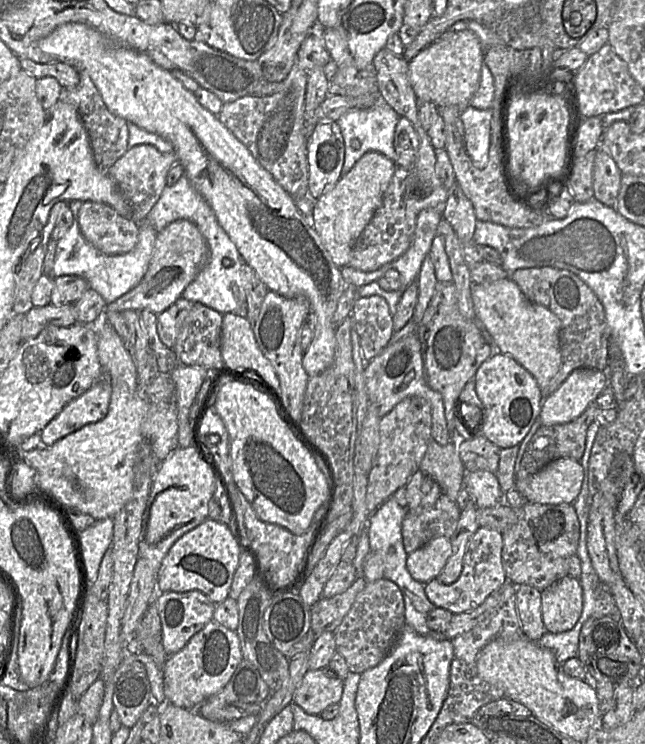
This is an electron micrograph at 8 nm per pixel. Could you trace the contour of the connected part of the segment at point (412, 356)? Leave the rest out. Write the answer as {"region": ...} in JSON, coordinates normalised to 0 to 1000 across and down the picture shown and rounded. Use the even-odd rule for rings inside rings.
{"region":[[[637,446],[619,458],[602,462],[574,487],[569,487],[564,505],[571,534],[584,546],[592,562],[628,535],[654,534],[668,544],[670,577],[668,587],[682,598],[701,593],[701,582],[695,575],[685,531],[665,520],[659,511],[653,460],[643,446]]]}

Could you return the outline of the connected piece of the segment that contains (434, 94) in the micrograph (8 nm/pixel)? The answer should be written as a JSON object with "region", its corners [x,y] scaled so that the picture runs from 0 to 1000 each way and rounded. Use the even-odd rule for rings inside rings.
{"region":[[[727,38],[693,40],[634,83],[634,108],[650,136],[667,136],[678,144],[702,141],[715,149],[729,142],[729,134],[741,120],[749,83],[750,63],[733,42]]]}

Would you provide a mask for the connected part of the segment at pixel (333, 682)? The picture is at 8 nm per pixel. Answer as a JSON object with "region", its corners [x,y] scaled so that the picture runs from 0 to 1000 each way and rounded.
{"region":[[[510,897],[479,899],[457,929],[454,944],[478,960],[496,961],[509,949],[527,944],[532,917]]]}

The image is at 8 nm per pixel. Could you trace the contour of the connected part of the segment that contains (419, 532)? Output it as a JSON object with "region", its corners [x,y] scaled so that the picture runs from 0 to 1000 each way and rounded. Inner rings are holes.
{"region":[[[688,663],[681,667],[670,681],[653,690],[637,690],[633,687],[622,707],[623,726],[629,743],[634,746],[674,723],[685,720],[698,723],[707,712],[710,699],[713,698],[713,688],[707,675]]]}

